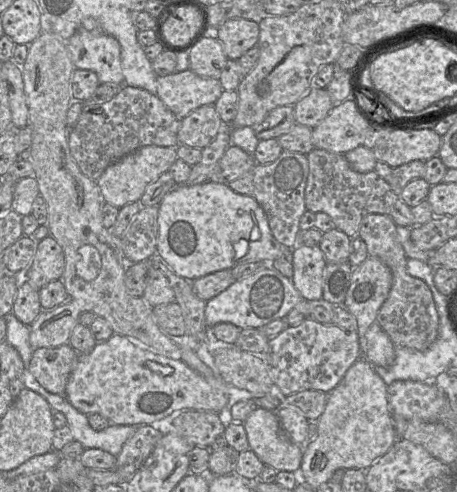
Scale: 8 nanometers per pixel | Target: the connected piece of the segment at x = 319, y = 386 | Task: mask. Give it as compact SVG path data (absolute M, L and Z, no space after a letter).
M306 319L295 327L288 327L269 339L268 364L270 376L279 393L287 396L305 390L331 392L342 380L347 370L362 357L360 338L357 331L342 329L334 324L322 324Z

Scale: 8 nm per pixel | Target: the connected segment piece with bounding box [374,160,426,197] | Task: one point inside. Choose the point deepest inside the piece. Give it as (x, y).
(398, 177)

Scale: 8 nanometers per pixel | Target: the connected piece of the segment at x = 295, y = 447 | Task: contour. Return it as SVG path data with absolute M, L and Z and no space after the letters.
M256 407L243 424L249 449L265 466L289 472L301 466L304 446L291 441L275 411Z

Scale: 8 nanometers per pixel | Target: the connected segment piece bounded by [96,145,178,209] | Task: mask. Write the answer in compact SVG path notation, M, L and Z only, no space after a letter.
M148 145L111 163L96 181L105 203L120 209L139 202L147 186L167 172L177 159L177 147Z

